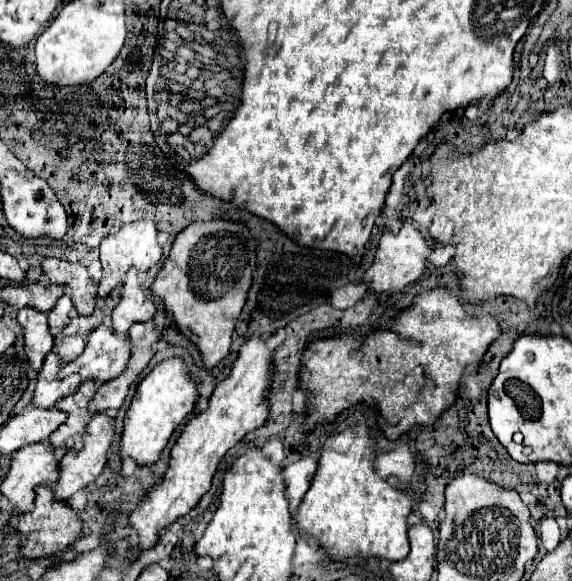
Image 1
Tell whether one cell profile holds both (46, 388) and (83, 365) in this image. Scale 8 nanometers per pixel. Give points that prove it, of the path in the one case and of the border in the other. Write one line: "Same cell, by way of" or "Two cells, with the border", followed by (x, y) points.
Two cells, with the border (64, 365), (61, 368), (58, 377), (61, 377), (63, 379), (65, 376), (70, 376), (71, 374), (77, 373), (80, 374), (82, 381)

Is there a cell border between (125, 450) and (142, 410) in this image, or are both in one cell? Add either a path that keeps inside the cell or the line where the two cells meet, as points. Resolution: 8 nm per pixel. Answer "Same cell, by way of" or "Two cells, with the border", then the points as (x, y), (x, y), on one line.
Same cell, by way of (134, 430)

